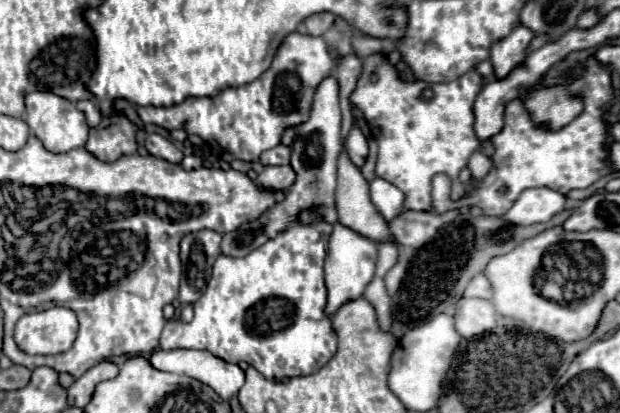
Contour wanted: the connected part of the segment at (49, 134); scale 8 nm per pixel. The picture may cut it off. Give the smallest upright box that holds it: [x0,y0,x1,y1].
[24,92,88,154]

